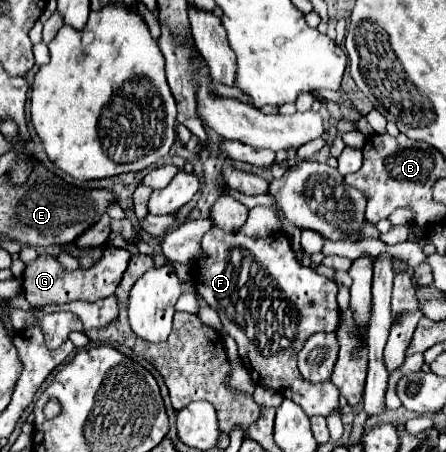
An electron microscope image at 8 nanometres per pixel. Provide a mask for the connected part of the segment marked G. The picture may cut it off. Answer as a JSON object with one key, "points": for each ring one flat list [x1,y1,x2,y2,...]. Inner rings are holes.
{"points":[[107,247,103,257,99,259,99,263,95,263,89,269,75,269,75,271,65,271,55,255,47,255,41,253,35,261,31,261,25,271,23,271,23,293,25,299,31,303,31,307,45,307,45,303,69,303,75,299,85,299,85,301,97,301,103,297,109,297,115,293,127,263,129,263,131,255,127,249,121,247]]}

